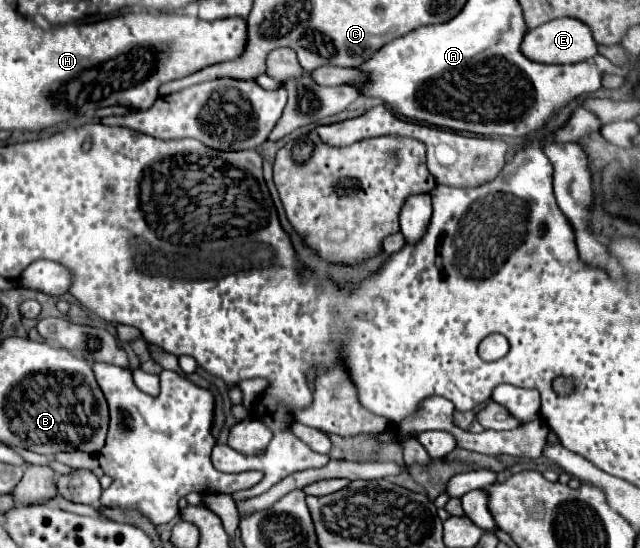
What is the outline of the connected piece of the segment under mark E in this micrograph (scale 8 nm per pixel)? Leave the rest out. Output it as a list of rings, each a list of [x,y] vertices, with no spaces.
[[[563,17],[563,19],[553,19],[551,23],[545,23],[545,25],[537,27],[537,29],[531,29],[525,35],[523,43],[521,43],[521,51],[531,61],[567,65],[567,63],[585,61],[585,59],[597,55],[597,43],[595,43],[595,39],[591,35],[591,29],[587,25],[583,25],[583,21],[571,19],[571,17]]]

